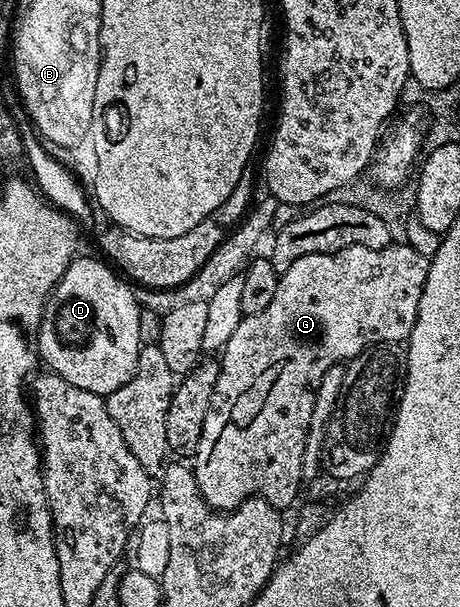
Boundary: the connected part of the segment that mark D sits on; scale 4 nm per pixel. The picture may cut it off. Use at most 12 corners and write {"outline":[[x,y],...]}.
{"outline":[[76,256],[43,309],[50,372],[106,395],[141,348],[135,289]]}

